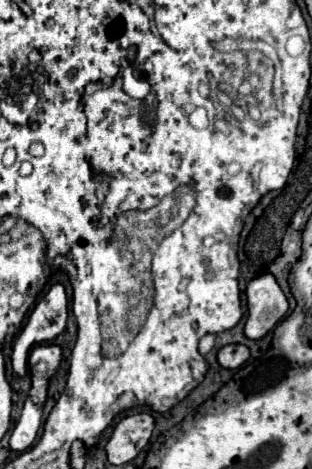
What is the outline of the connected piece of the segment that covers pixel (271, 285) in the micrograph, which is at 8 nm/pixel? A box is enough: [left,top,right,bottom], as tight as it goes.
[244,273,288,339]

